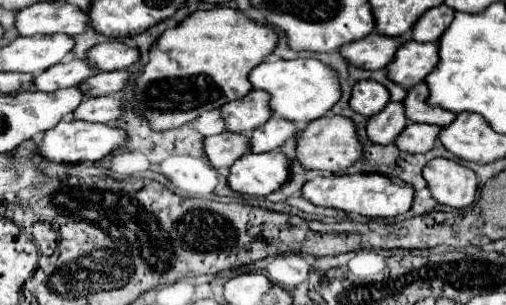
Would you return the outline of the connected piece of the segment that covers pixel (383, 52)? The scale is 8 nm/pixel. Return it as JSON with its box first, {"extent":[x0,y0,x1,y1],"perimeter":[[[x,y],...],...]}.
{"extent":[340,31,404,69],"perimeter":[[[374,31],[366,39],[348,43],[340,49],[340,53],[348,59],[350,65],[362,69],[384,69],[394,59],[394,53],[402,43],[404,37],[388,37]]]}

